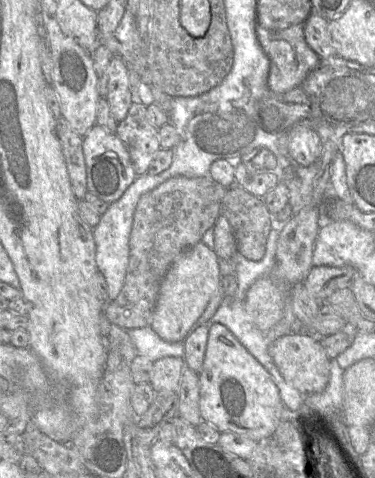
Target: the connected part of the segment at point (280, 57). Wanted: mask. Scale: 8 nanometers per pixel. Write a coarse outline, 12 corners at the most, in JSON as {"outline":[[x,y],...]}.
{"outline":[[304,22],[283,30],[257,26],[270,61],[268,88],[300,86],[321,60]]}

